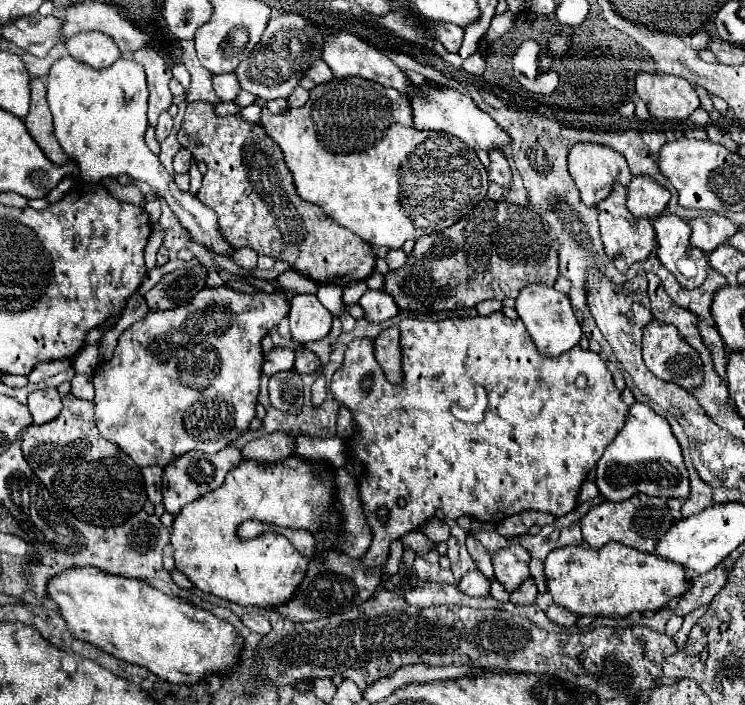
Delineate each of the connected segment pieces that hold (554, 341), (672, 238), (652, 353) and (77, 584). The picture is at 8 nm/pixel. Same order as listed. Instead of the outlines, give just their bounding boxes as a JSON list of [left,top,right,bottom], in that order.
[[516,285,582,357],[652,213,708,289],[642,321,704,389],[46,567,242,683]]

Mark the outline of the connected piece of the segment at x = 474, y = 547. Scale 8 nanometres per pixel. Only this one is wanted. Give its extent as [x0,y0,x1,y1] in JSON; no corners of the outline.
[466,533,494,579]

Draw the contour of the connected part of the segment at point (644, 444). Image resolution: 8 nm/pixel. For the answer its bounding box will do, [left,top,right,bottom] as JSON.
[596,403,688,501]

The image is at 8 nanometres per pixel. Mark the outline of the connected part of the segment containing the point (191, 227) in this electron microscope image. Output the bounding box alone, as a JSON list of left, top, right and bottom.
[46,57,232,255]

